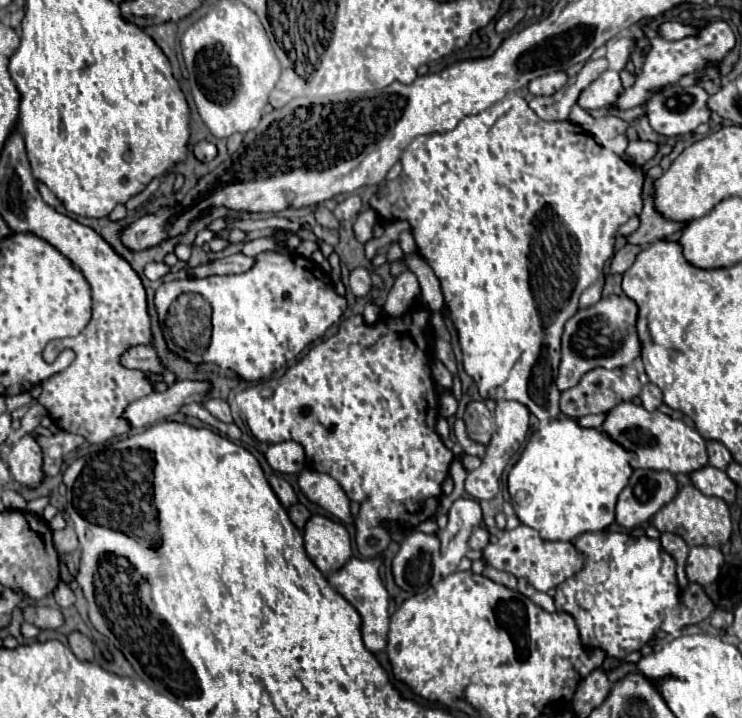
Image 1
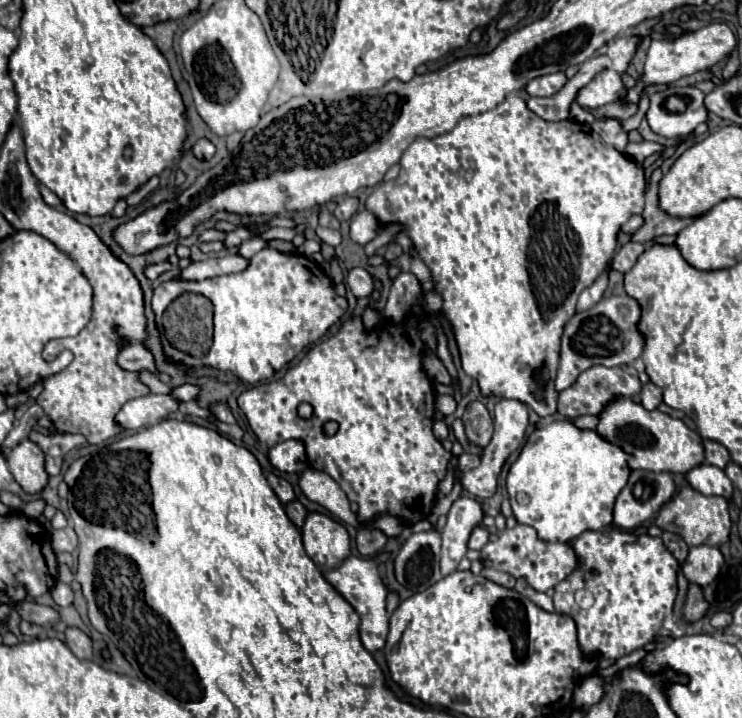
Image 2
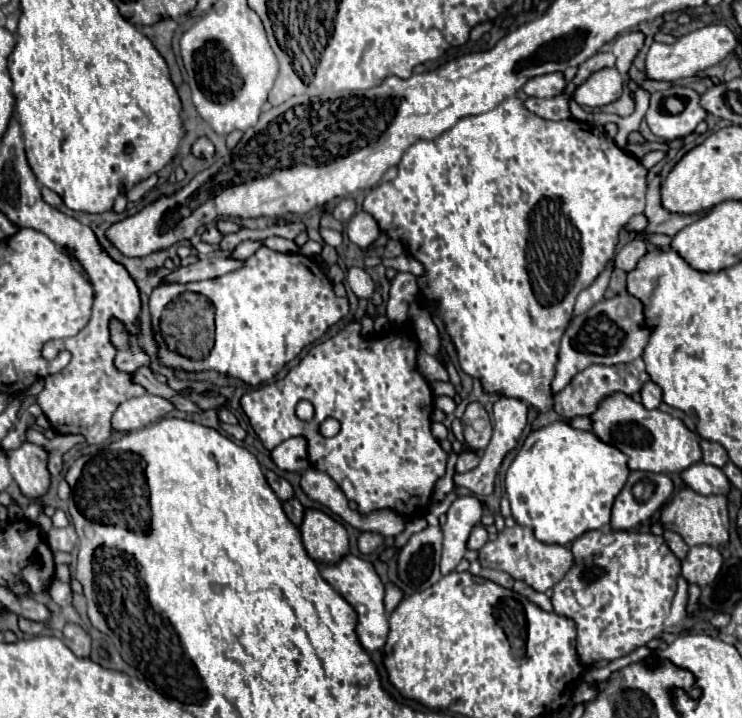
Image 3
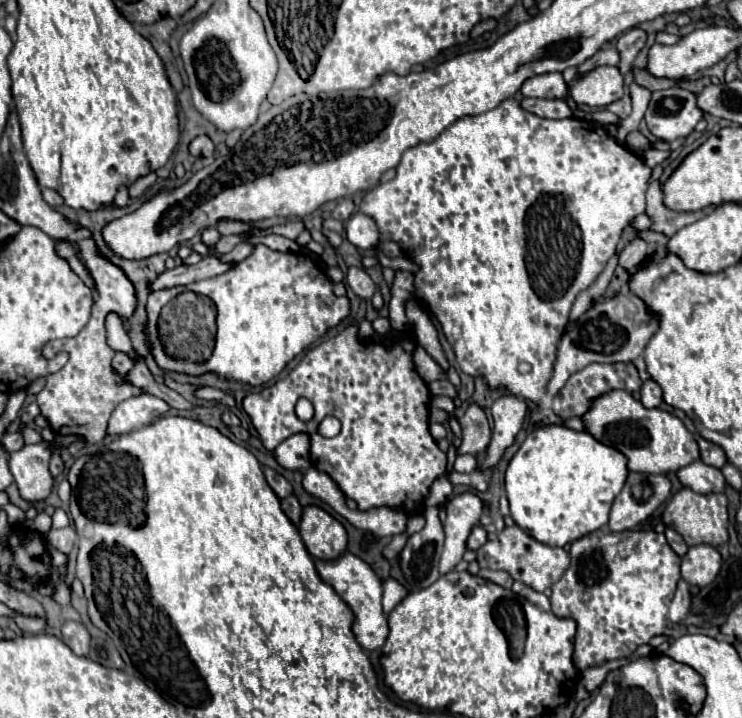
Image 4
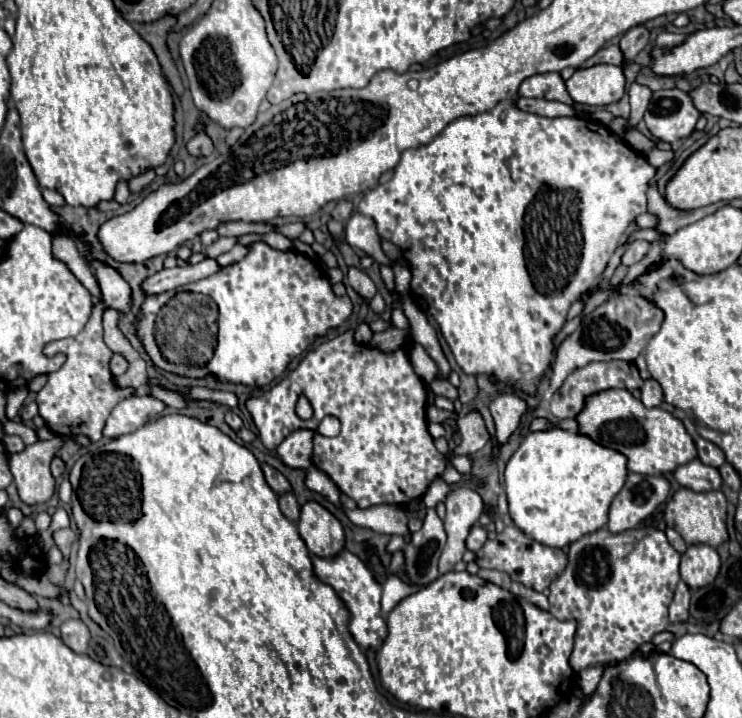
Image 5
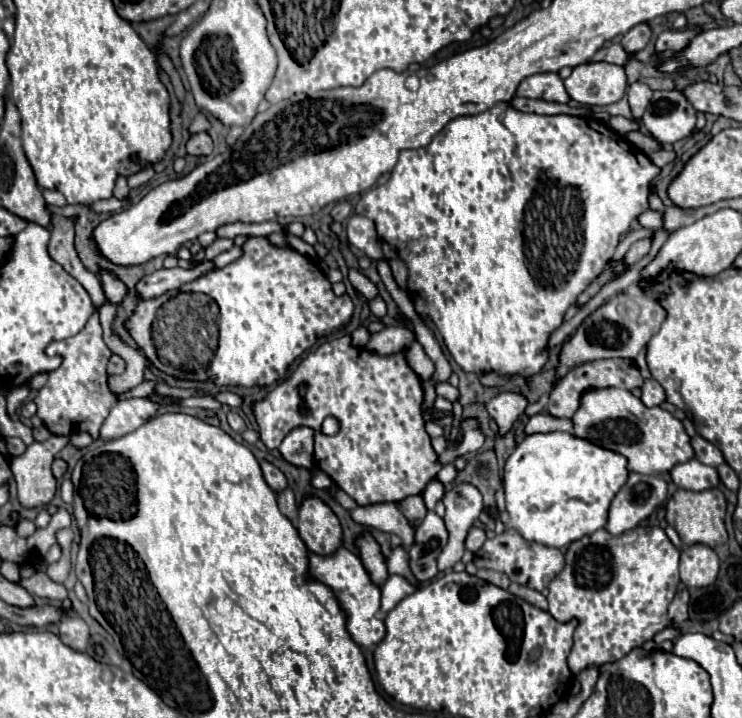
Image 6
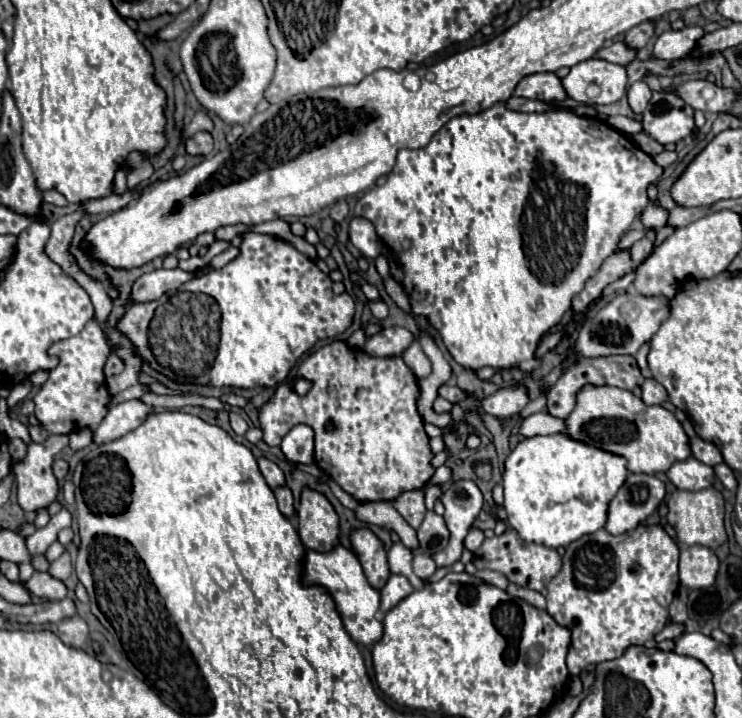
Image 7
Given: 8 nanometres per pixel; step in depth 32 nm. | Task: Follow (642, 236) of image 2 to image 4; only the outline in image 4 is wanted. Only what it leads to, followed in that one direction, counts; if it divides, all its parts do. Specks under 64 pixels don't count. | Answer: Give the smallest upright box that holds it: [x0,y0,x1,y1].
[646,180,716,236]

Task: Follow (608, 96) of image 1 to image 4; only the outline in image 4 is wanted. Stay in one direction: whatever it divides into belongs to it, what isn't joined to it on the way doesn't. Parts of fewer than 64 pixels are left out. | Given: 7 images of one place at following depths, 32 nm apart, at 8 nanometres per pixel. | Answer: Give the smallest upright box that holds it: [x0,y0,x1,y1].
[568,66,624,108]

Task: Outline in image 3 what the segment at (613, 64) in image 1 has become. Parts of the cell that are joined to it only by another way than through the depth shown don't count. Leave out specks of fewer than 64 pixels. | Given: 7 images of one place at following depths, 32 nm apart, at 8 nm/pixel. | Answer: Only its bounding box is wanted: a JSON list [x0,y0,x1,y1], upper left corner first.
[608,32,646,76]

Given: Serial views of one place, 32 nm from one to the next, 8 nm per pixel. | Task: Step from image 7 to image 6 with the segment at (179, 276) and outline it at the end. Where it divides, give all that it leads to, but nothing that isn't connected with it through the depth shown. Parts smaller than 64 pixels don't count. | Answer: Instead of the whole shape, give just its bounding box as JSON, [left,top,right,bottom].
[136,262,214,300]

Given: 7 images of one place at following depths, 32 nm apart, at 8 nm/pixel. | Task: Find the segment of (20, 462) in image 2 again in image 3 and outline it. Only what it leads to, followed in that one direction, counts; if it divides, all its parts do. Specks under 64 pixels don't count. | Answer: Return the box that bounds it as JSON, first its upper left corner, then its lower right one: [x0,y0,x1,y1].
[8,442,50,500]

